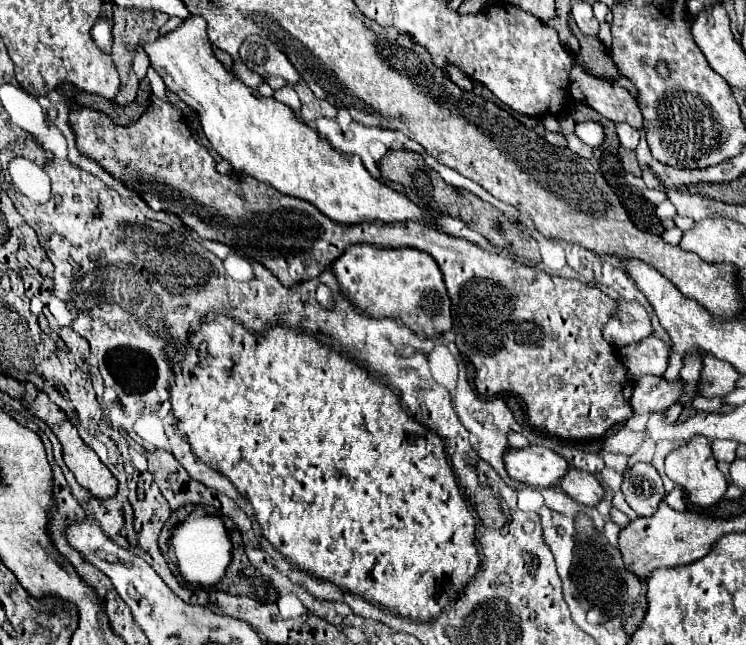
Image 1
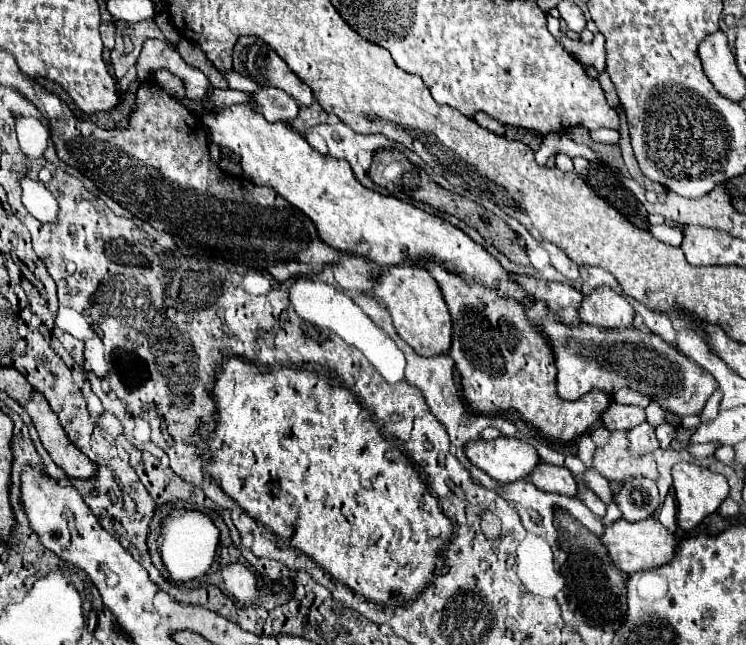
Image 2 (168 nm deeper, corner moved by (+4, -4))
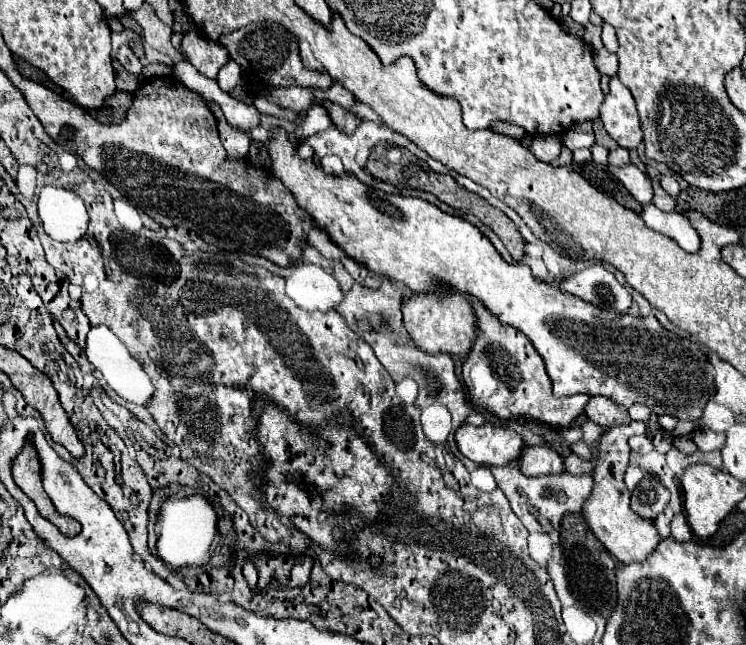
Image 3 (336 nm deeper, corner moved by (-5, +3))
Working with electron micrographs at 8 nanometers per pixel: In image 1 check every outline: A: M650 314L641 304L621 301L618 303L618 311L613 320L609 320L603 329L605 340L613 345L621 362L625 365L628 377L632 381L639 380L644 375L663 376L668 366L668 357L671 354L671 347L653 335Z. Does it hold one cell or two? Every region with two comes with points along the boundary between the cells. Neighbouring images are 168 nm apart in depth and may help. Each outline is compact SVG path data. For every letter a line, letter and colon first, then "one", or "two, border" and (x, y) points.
A: two, border (653, 335), (647, 336), (635, 343), (621, 345), (617, 349)

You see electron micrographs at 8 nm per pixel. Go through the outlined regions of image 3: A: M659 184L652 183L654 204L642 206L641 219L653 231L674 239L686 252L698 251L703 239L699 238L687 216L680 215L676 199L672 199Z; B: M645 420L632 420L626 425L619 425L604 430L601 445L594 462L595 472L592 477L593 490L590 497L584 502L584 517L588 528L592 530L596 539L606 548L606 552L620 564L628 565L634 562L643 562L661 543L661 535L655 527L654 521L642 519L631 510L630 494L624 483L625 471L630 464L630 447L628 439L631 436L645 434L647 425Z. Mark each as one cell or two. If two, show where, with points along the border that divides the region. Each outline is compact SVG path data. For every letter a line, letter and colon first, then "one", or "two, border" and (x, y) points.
A: two, border (653, 204), (662, 210), (677, 212)
B: one

